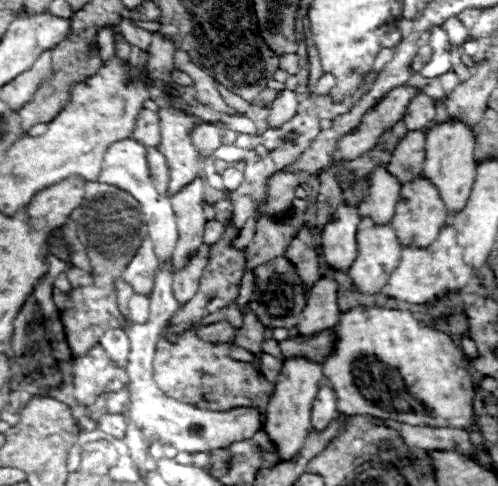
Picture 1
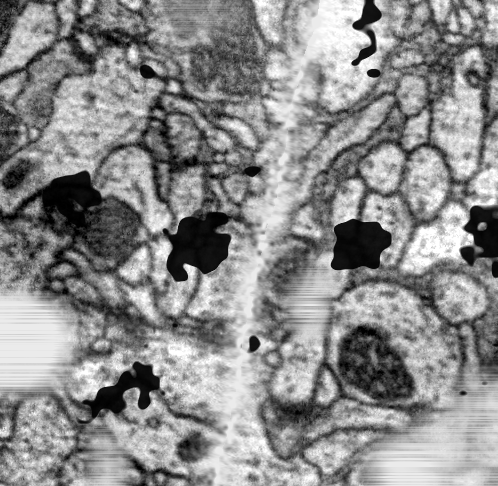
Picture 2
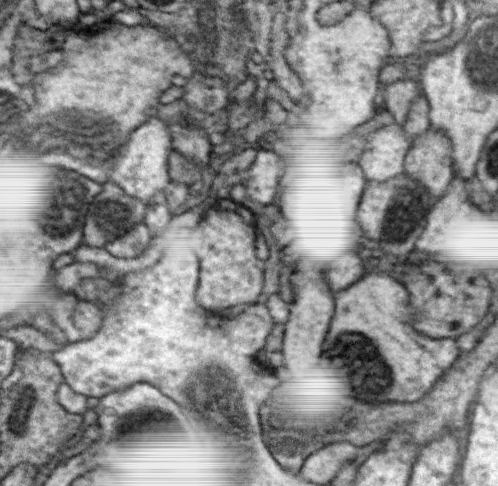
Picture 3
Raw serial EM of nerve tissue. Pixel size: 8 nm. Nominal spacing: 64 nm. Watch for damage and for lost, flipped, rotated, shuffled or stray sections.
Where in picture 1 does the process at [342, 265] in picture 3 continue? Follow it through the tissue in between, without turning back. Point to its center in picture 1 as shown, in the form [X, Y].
[322, 314]

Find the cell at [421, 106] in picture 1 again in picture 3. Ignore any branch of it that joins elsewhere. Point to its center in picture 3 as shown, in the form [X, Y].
[397, 96]

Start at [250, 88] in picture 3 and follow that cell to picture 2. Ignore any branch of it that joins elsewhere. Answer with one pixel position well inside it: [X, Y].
[252, 112]

